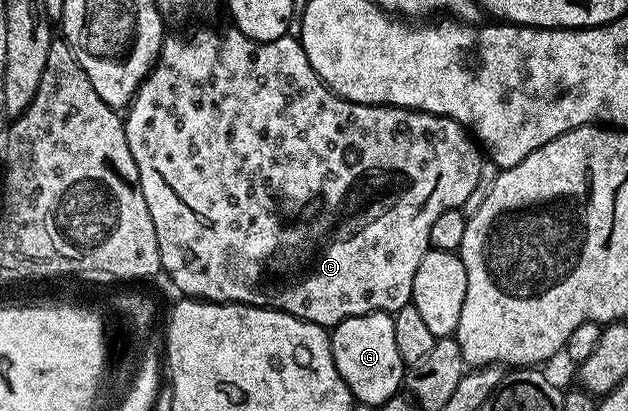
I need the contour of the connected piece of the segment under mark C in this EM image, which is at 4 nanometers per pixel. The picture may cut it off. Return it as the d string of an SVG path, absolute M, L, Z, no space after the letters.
M228 26L224 32L214 32L211 28L199 28L188 36L164 35L163 45L159 51L159 57L155 59L155 65L141 82L141 86L135 91L135 96L125 109L123 129L125 138L129 142L129 150L133 154L133 162L137 162L139 171L139 185L141 194L145 194L145 206L149 206L149 218L153 218L153 230L157 230L157 246L159 247L159 263L162 271L180 288L182 295L196 300L205 300L212 304L252 304L258 308L275 308L279 312L288 312L302 320L308 320L314 324L320 324L328 330L335 327L345 318L353 318L370 312L390 312L394 314L401 310L401 306L411 303L413 294L413 278L417 278L417 266L421 266L421 258L431 248L429 229L433 227L433 221L437 214L441 214L450 208L463 208L467 203L469 194L473 194L475 188L480 187L483 180L485 156L480 145L476 143L470 132L462 128L455 120L444 116L434 116L428 112L414 112L408 108L390 108L387 104L354 104L342 98L335 92L331 92L323 84L323 79L316 74L313 66L309 66L309 58L305 54L303 45L294 35L276 35L270 40L252 40L246 31L234 26Z

